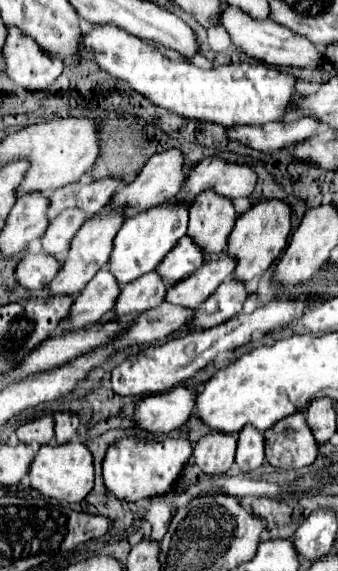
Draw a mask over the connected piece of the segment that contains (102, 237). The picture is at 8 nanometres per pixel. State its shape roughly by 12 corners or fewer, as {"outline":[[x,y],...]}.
{"outline":[[126,212],[84,222],[48,292],[74,296],[108,264]]}

